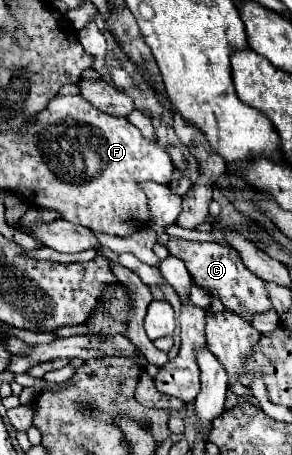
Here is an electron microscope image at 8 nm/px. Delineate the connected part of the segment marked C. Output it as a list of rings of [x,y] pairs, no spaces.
[[[170,237],[166,247],[168,247],[170,255],[176,255],[186,263],[186,269],[192,275],[192,281],[198,287],[202,287],[208,293],[216,293],[220,297],[222,305],[228,311],[244,317],[244,321],[252,323],[254,315],[266,313],[266,311],[272,309],[272,301],[270,301],[268,289],[266,289],[266,281],[256,277],[252,271],[248,271],[242,263],[240,255],[236,253],[236,249],[232,249],[230,245],[226,245],[226,243],[184,241],[184,239],[178,239],[178,237]]]

